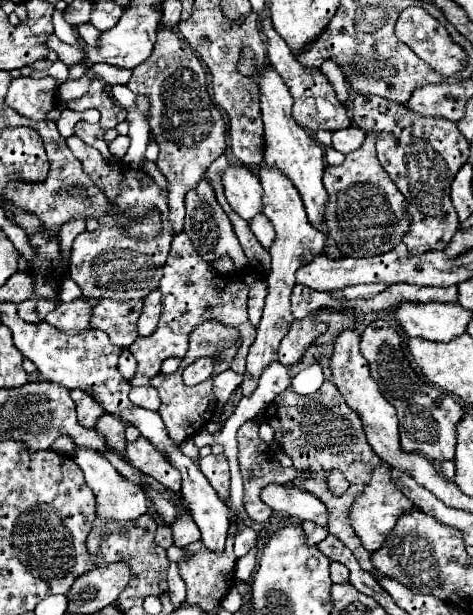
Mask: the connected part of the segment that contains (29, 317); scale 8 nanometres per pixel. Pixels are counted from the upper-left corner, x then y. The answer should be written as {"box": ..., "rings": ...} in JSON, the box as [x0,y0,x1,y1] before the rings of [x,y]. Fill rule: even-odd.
{"box":[17,300,39,324],"rings":[[[27,300],[27,302],[21,302],[17,306],[17,312],[19,316],[25,320],[25,322],[31,322],[31,324],[37,324],[39,322],[39,312],[35,308],[35,300]]]}

